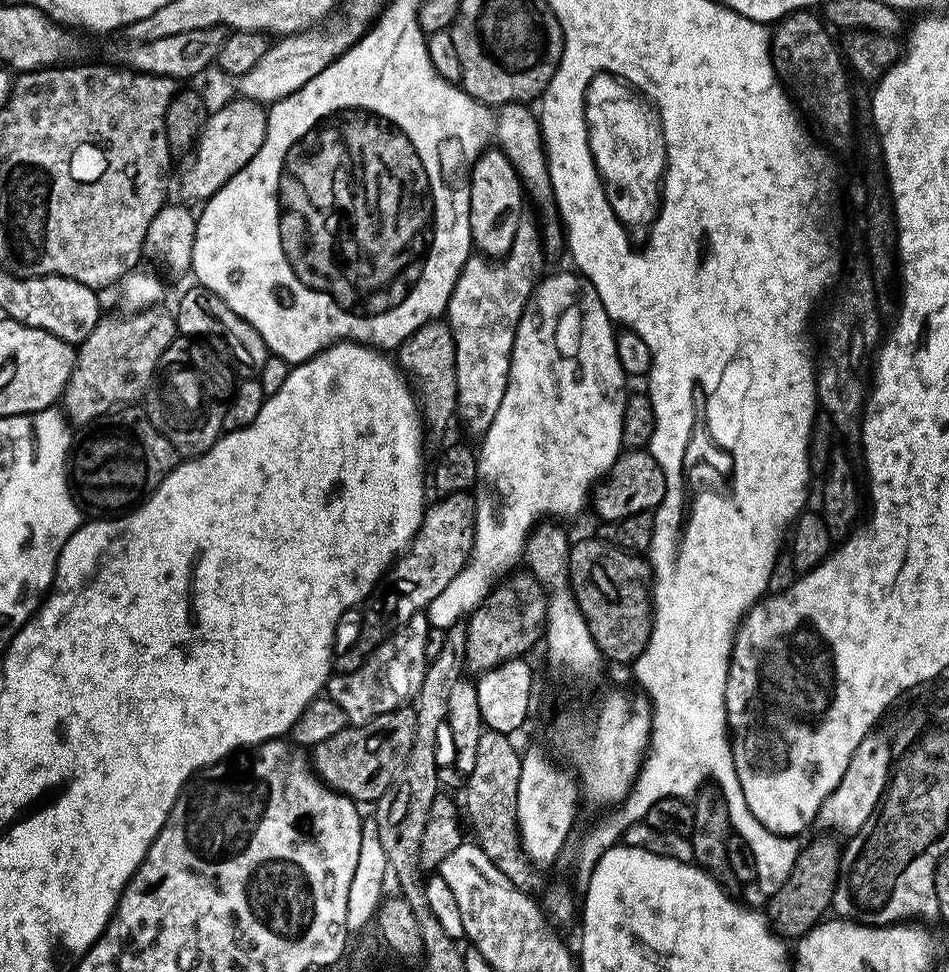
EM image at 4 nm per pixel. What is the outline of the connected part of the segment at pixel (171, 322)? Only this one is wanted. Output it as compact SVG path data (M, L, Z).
M145 306L124 314L128 316L121 320L116 316L101 319L78 345L76 365L62 397L62 411L69 425L90 424L99 416L139 401L147 392L166 346L178 335L175 315L160 307L164 306Z

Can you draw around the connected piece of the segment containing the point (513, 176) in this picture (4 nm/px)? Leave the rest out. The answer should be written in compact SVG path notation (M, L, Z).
M488 150L483 156L478 157L470 174L470 234L472 247L479 255L499 258L507 252L514 234L518 234L518 222L525 215L524 196L526 197L526 189L520 175L516 173L515 166L505 152Z

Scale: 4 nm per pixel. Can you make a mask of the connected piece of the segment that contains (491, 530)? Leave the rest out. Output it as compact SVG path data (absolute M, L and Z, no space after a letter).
M564 272L561 276L545 275L537 283L535 292L527 308L525 308L522 318L518 322L518 330L514 334L514 350L510 358L510 374L508 375L508 385L506 394L502 394L502 406L498 406L498 414L494 414L494 422L490 430L479 441L477 485L474 489L474 499L476 501L476 537L472 543L472 552L468 556L468 563L464 569L454 578L450 578L450 586L434 598L426 609L429 625L433 628L449 629L459 625L461 621L472 615L477 608L483 604L489 592L492 591L497 582L503 581L509 575L510 570L516 564L516 559L523 557L526 552L528 537L531 536L533 528L541 523L545 518L558 518L554 516L576 516L583 508L587 509L590 504L590 493L596 487L598 481L603 478L614 466L614 462L622 451L622 418L624 417L624 382L626 375L622 366L619 365L618 350L616 349L617 333L612 332L614 322L606 314L594 286L589 284L583 276Z

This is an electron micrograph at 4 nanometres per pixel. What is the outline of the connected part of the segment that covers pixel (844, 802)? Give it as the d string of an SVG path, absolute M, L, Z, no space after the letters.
M870 734L858 742L858 750L854 750L850 766L846 766L846 774L842 774L836 788L822 802L816 814L815 823L821 824L829 833L841 832L844 838L850 838L864 825L866 818L874 814L880 799L884 797L884 788L888 784L894 761L889 737L876 735Z

